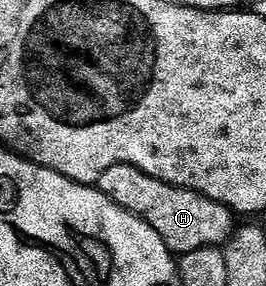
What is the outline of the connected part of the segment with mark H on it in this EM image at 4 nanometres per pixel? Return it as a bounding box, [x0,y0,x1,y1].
[98,165,238,255]

